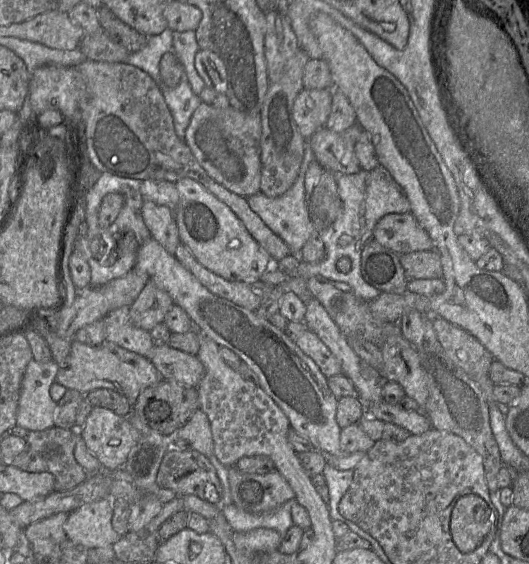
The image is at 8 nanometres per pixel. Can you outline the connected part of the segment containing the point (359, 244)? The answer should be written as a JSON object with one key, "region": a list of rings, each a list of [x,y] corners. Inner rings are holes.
{"region":[[[382,166],[373,170],[364,170],[354,174],[336,174],[337,191],[342,203],[342,213],[336,221],[326,229],[317,233],[324,246],[325,257],[318,263],[309,263],[300,261],[298,266],[298,276],[290,278],[286,287],[293,291],[301,300],[307,302],[312,297],[308,287],[307,279],[316,275],[323,276],[336,282],[348,284],[355,296],[364,301],[372,301],[381,291],[367,283],[361,274],[361,253],[364,245],[373,235],[373,229],[377,222],[389,213],[407,213],[410,212],[410,203],[400,186],[393,180],[390,173]],[[343,234],[351,237],[351,242],[346,246],[340,246],[338,241]],[[342,257],[348,257],[351,260],[351,268],[348,272],[342,273],[337,267],[337,261]]]}

